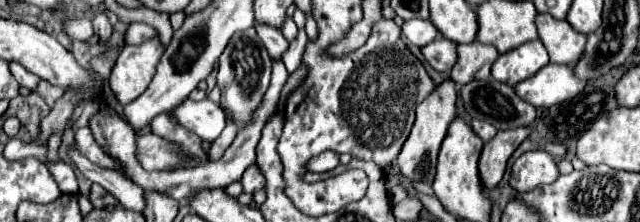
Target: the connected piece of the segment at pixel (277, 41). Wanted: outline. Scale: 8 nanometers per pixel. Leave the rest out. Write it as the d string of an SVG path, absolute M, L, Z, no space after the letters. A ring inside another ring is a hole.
M255 25L255 29L257 29L261 41L265 43L271 59L273 59L273 61L281 61L281 55L283 55L283 53L287 51L287 47L289 47L289 43L287 43L287 39L281 35L281 31L271 29L269 25Z

